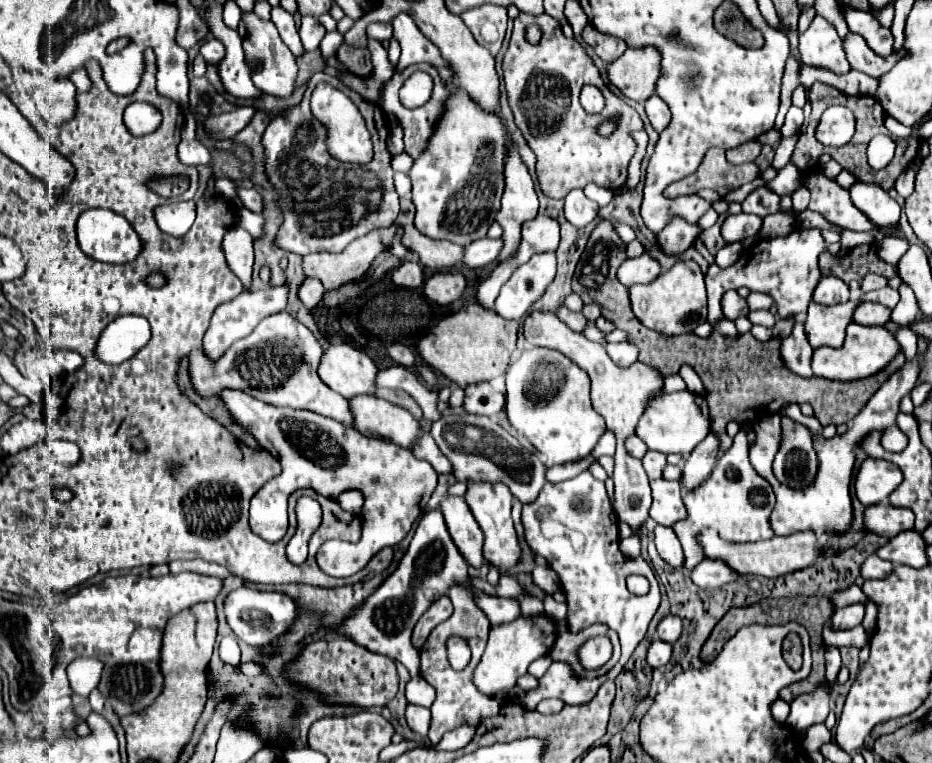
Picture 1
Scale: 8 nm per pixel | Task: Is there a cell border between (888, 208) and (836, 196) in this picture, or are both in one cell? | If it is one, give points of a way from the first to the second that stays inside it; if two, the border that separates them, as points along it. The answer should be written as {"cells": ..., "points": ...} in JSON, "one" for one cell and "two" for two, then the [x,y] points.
{"cells":"two","points":[[848,189],[853,204],[857,208],[859,208],[861,212],[864,212],[869,217],[869,220],[874,224],[875,228]]}

